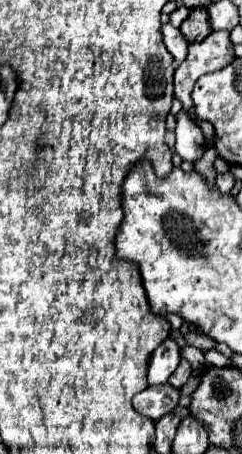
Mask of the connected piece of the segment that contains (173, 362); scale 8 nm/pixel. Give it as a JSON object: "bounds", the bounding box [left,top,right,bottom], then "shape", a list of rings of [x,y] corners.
{"bounds":[149,339,181,385],"shape":[[[165,339],[151,355],[149,361],[149,385],[161,385],[167,383],[171,373],[177,369],[181,361],[181,347],[173,339]]]}

